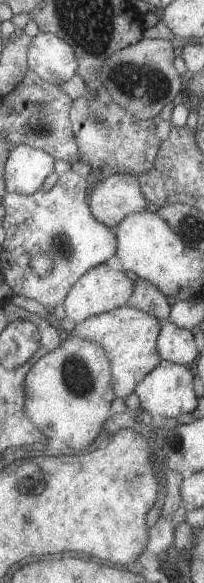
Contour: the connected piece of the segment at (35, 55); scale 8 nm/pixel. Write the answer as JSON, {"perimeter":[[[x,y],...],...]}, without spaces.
{"perimeter":[[[39,32],[31,38],[26,62],[29,70],[56,86],[67,81],[78,68],[73,48],[49,32]]]}

